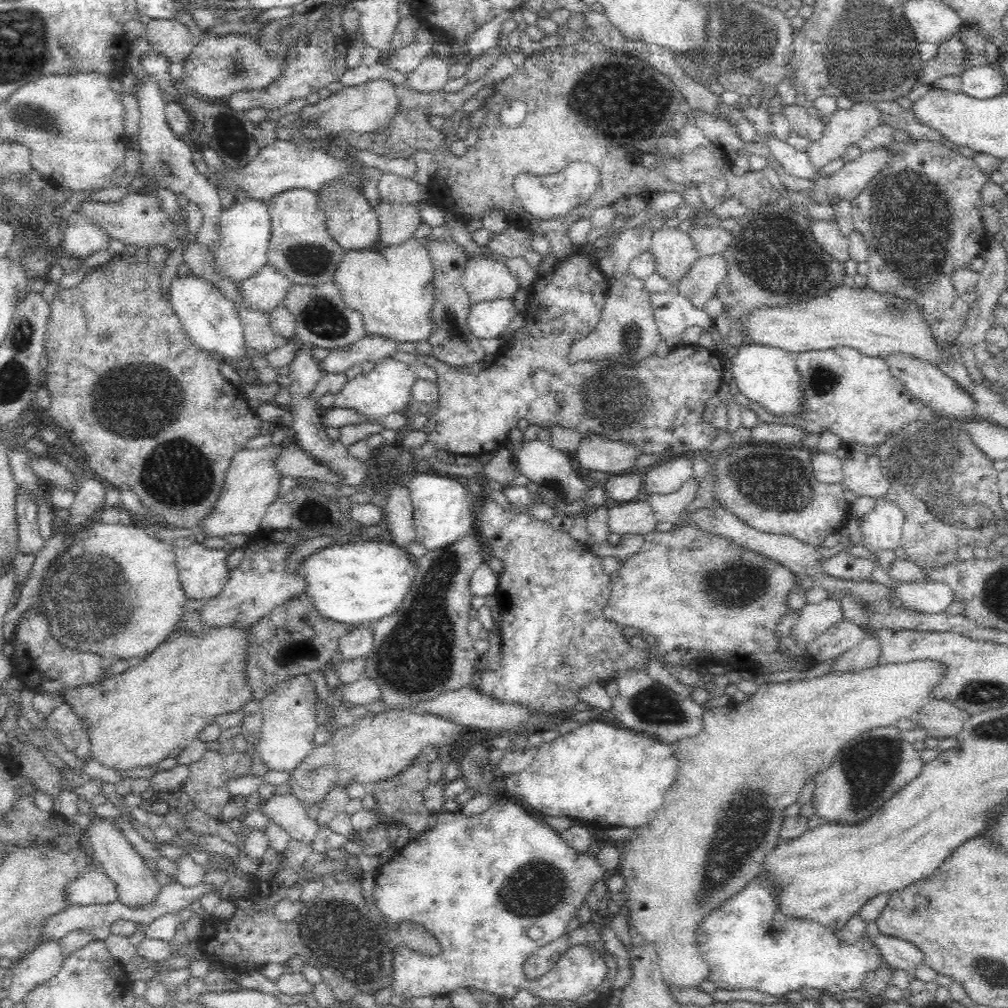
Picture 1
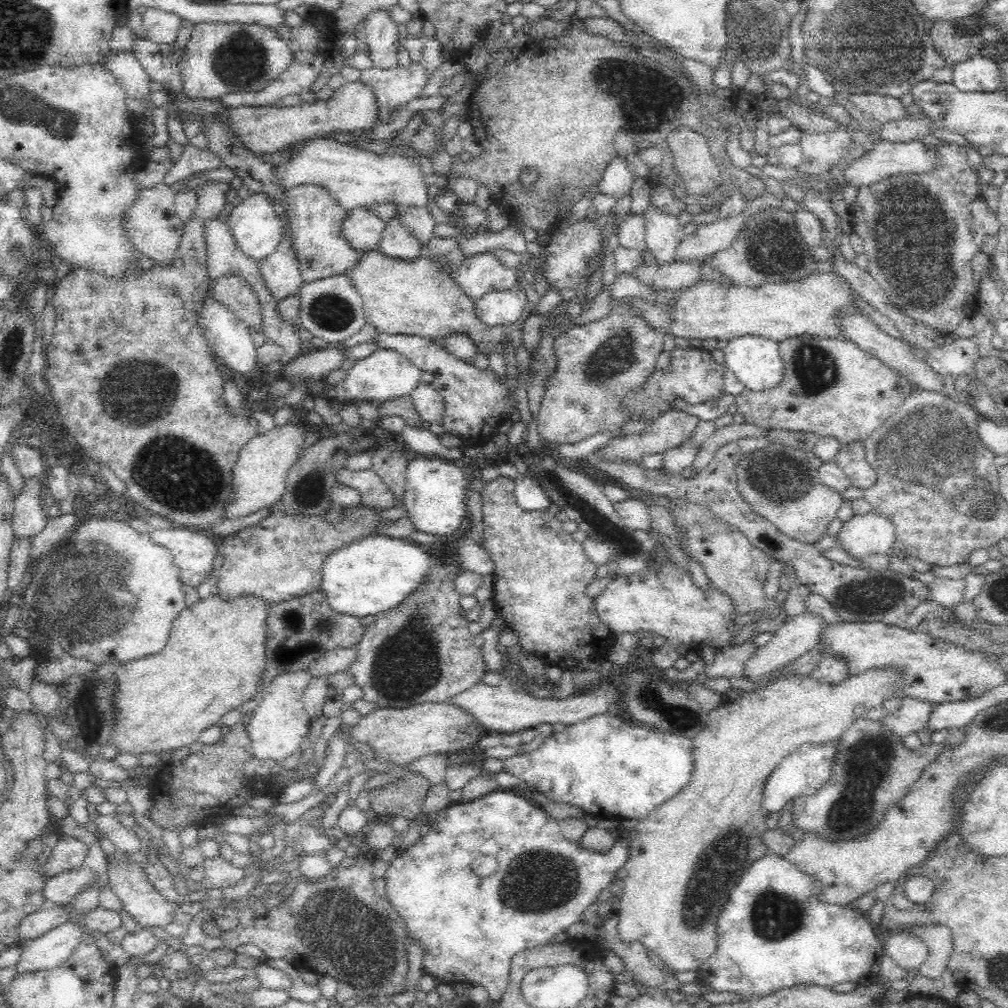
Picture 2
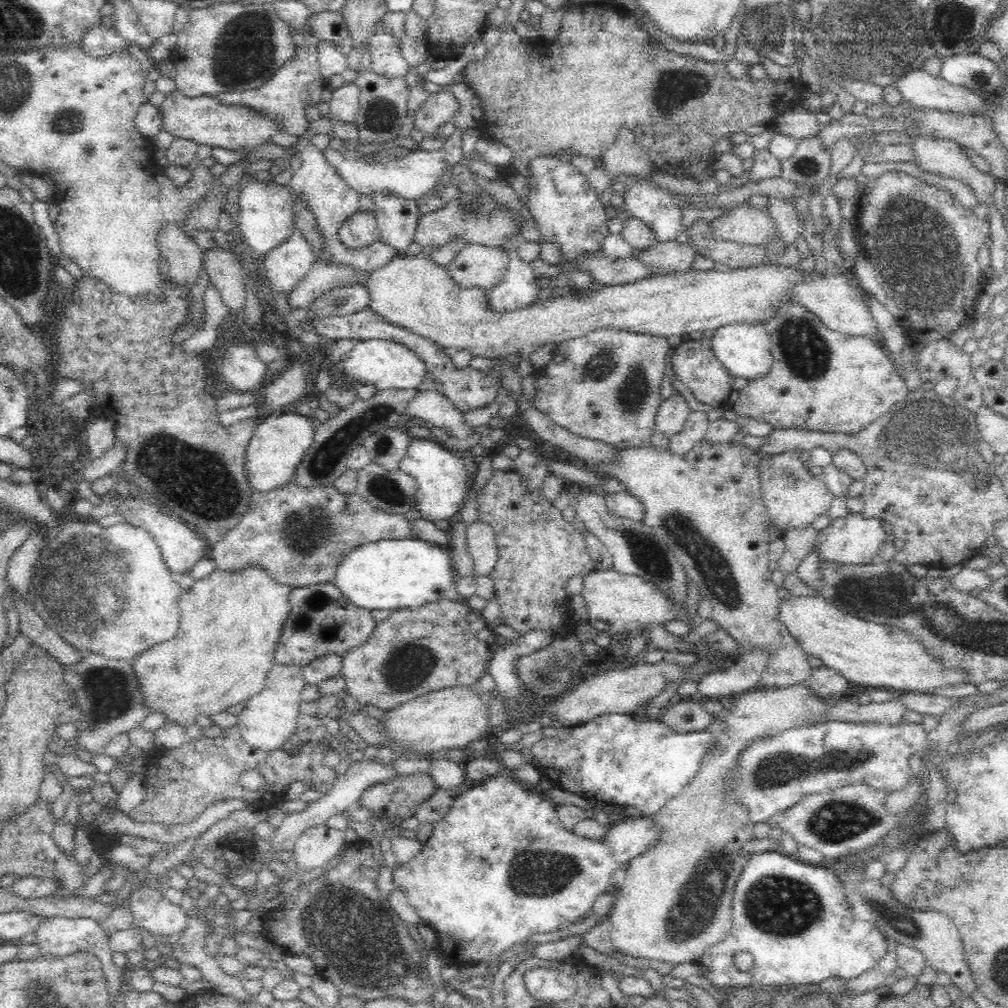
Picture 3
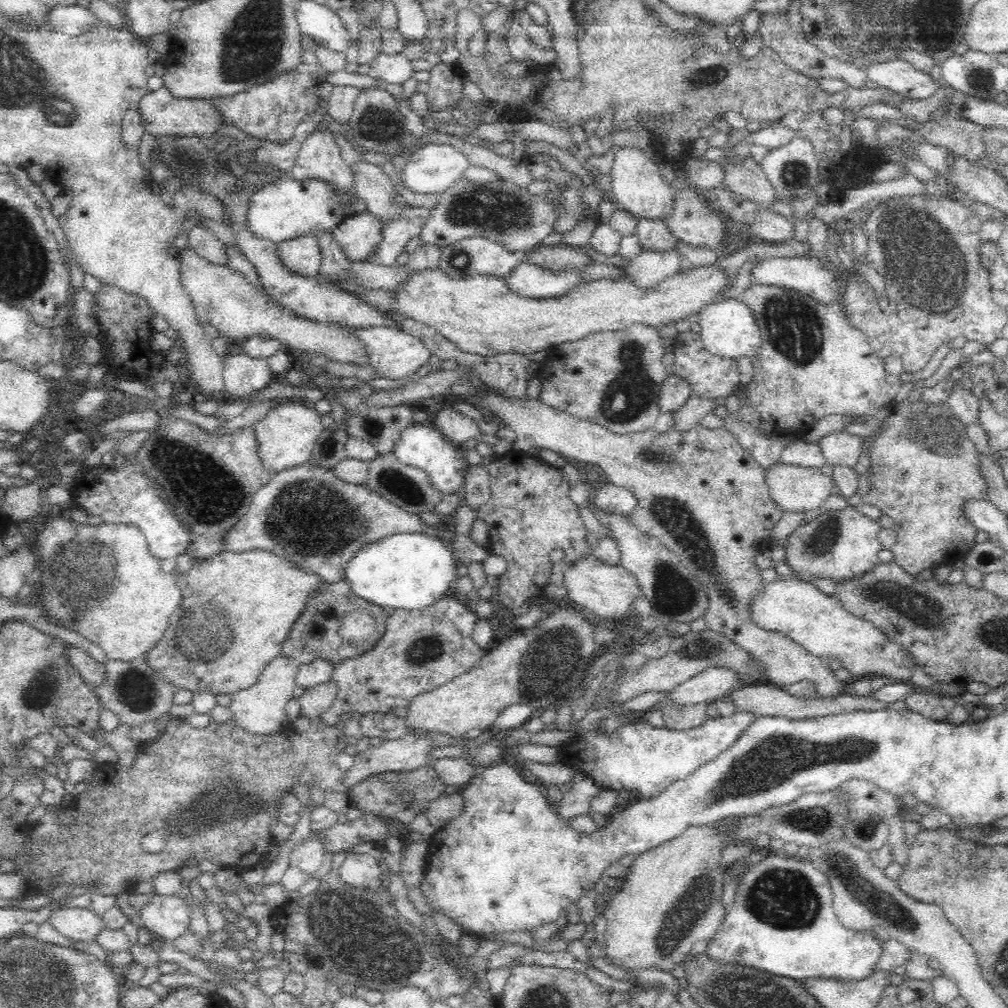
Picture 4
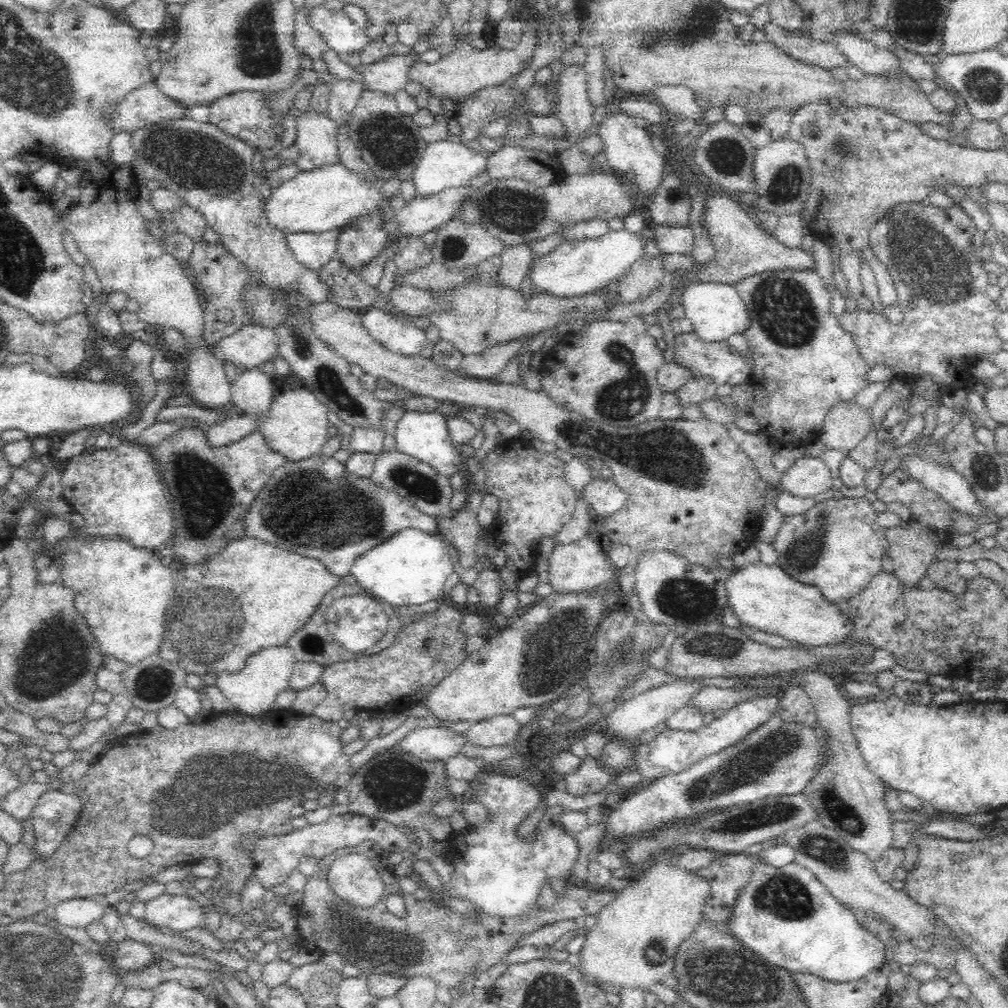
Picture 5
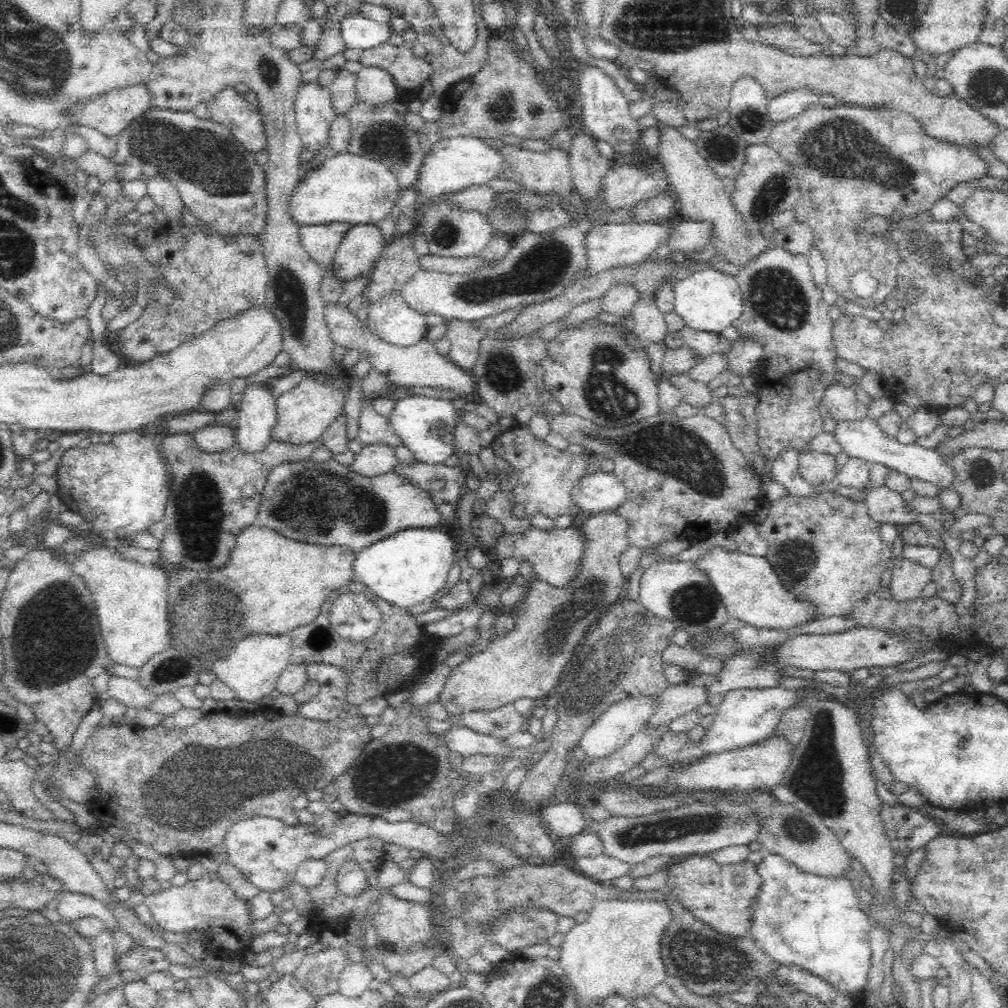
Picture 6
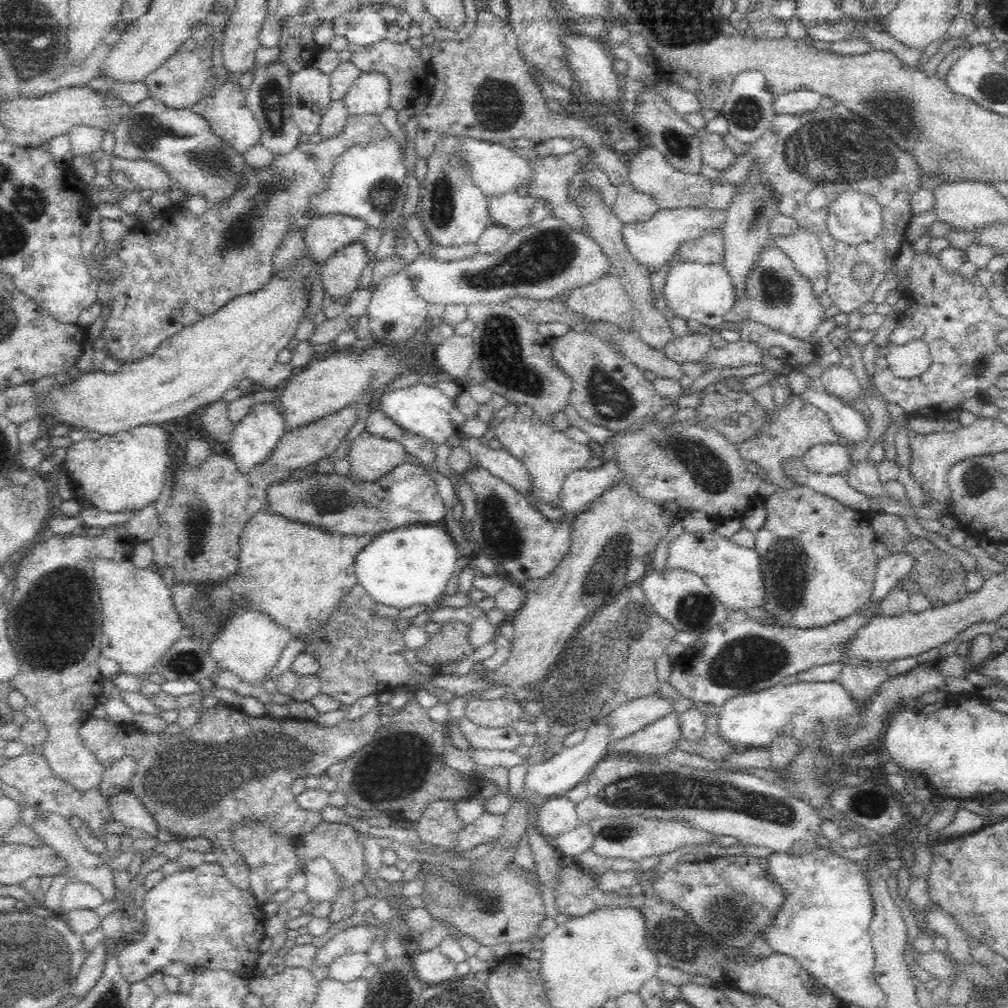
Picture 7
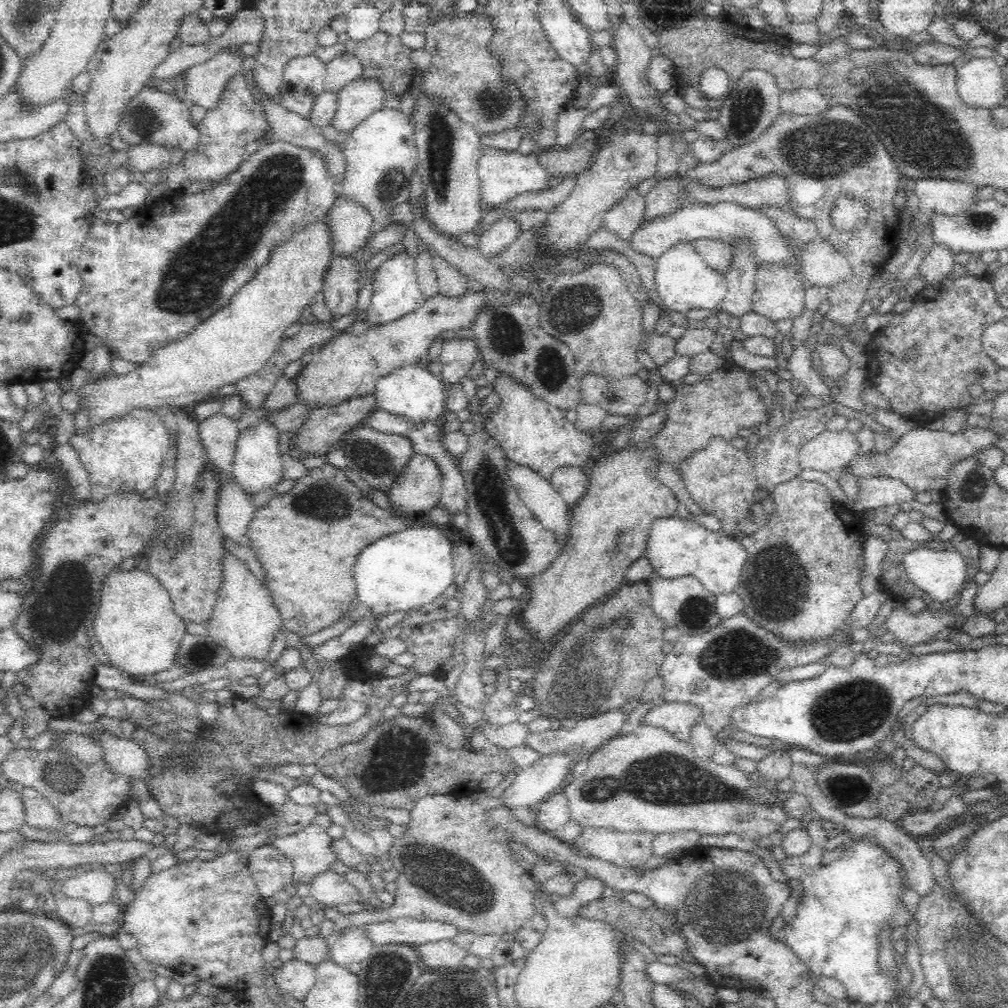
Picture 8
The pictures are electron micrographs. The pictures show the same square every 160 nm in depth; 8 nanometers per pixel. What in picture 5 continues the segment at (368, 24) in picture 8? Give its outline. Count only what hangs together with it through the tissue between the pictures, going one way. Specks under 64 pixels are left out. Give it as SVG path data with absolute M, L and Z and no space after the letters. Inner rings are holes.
M321 5L308 14L308 21L322 35L328 48L338 55L358 54L370 42L364 27L354 24L344 11L332 12Z

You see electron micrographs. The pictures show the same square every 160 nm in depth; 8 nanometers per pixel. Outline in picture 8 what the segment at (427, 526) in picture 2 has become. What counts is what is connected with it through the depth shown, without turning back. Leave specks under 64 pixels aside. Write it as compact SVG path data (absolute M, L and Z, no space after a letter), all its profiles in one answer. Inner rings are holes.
M421 362L403 364L390 374L384 374L376 382L375 402L377 409L404 416L413 422L433 422L441 425L446 412L444 407L446 391L441 379L432 374Z

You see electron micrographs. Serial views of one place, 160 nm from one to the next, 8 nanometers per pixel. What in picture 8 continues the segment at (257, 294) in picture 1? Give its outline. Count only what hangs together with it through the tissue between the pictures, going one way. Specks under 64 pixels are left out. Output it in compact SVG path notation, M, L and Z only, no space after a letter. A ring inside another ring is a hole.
M338 195L328 215L332 256L350 258L372 237L372 215L360 201Z

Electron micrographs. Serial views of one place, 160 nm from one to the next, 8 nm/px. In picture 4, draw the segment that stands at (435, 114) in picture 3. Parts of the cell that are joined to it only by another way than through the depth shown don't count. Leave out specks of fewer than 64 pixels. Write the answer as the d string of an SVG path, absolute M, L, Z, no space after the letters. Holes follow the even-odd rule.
M440 62L430 70L427 93L428 109L441 111L454 109L455 104L462 100L464 82L468 76L459 63L446 64Z

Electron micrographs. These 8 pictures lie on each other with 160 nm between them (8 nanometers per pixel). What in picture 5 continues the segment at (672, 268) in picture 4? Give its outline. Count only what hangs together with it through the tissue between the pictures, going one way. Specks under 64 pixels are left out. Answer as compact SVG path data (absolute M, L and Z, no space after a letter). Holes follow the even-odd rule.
M648 255L636 260L628 272L617 281L619 284L618 300L630 304L644 300L650 292L660 286L666 270L659 262L660 256L654 258Z

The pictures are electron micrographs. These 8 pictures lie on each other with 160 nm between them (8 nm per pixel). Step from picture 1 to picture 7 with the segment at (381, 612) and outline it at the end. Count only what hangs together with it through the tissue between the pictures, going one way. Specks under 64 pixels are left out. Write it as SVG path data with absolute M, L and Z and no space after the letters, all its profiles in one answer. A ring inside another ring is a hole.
M437 524L408 525L384 531L372 540L356 557L355 577L359 586L378 604L400 610L416 604L433 606L454 576L459 555L457 543L446 529Z

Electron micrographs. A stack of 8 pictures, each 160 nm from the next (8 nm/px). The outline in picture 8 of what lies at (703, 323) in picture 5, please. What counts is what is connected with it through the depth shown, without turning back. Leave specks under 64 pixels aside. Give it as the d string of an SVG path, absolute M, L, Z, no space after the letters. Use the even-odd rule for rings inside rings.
M678 241L666 252L654 260L655 282L654 290L661 302L658 308L662 310L676 310L688 312L691 309L705 309L717 312L721 309L727 286L725 276L710 268L696 251L694 241Z

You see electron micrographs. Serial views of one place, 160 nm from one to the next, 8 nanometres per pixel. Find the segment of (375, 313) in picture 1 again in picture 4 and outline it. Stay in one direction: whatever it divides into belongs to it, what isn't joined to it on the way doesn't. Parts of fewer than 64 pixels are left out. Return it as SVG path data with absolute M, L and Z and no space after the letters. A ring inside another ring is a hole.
M716 265L704 266L678 272L674 276L663 280L660 284L644 290L631 283L627 277L620 279L599 279L578 286L569 294L558 298L543 299L542 297L528 297L516 293L508 279L492 273L478 273L473 277L455 279L448 276L442 270L422 270L422 272L410 272L410 280L396 290L394 304L390 310L396 309L400 313L436 330L443 338L446 338L458 351L470 355L482 357L497 356L504 353L518 353L521 355L536 357L544 354L551 348L565 343L581 340L584 336L596 332L618 332L628 328L628 325L642 323L657 329L658 327L675 326L686 318L695 318L699 308L708 301L714 301L724 296L724 288L730 286L728 276L723 269Z

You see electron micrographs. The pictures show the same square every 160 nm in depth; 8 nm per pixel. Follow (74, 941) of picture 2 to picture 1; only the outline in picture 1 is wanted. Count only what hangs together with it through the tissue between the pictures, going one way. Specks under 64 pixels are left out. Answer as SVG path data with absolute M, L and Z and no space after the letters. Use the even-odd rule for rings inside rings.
M47 939L38 943L24 958L13 962L9 970L11 984L7 992L14 1004L23 1002L23 996L42 981L58 974L65 960L60 939Z

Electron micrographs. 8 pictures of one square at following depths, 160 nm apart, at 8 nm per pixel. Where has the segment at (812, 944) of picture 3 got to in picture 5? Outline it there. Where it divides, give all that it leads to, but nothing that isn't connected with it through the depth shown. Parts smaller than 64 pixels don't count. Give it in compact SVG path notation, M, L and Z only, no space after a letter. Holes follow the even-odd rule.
M760 860L753 870L750 883L734 906L732 920L724 929L736 935L747 948L777 968L784 968L791 973L810 973L833 983L860 980L886 960L882 942L866 928L863 919L835 898L808 869L796 862L775 868Z

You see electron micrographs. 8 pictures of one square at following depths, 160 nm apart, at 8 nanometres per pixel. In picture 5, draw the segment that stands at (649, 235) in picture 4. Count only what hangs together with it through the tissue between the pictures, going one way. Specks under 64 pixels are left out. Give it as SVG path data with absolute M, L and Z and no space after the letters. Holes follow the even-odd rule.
M689 223L684 226L649 225L649 230L662 255L689 254L694 246L694 228Z

